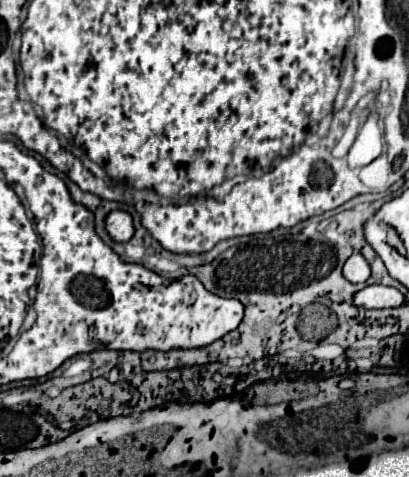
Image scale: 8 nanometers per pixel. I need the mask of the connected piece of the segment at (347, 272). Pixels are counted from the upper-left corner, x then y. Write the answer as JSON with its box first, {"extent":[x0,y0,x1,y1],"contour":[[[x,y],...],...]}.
{"extent":[343,253,371,283],"contour":[[[353,253],[343,267],[343,275],[351,283],[365,283],[371,277],[371,267],[361,253]]]}

